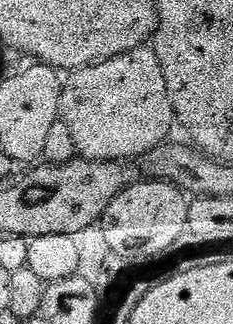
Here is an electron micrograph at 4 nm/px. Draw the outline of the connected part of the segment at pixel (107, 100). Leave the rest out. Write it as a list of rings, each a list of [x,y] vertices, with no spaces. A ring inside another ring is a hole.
[[[143,45],[137,50],[120,54],[114,58],[108,58],[105,62],[96,62],[93,66],[85,66],[82,70],[72,71],[72,73],[64,79],[61,88],[61,116],[59,120],[63,124],[67,124],[67,129],[71,131],[71,136],[75,139],[75,148],[77,149],[78,155],[87,160],[95,160],[96,162],[121,162],[122,160],[126,160],[125,158],[135,157],[136,154],[145,156],[150,152],[156,151],[158,147],[166,141],[164,138],[168,136],[169,129],[175,126],[173,105],[167,92],[167,80],[163,76],[163,68],[159,64],[157,53],[148,45]]]

